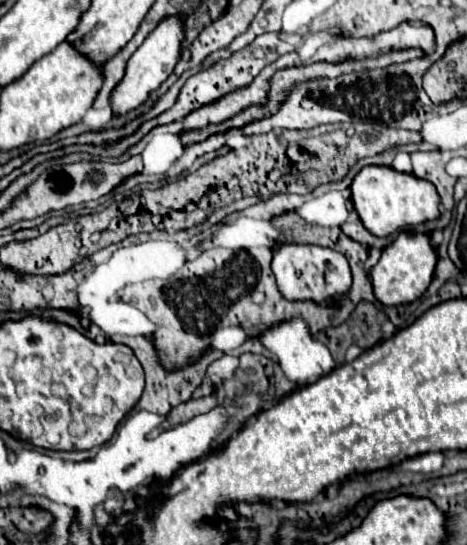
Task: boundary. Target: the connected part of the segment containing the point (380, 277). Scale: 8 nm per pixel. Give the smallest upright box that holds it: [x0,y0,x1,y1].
[371,232,437,304]

